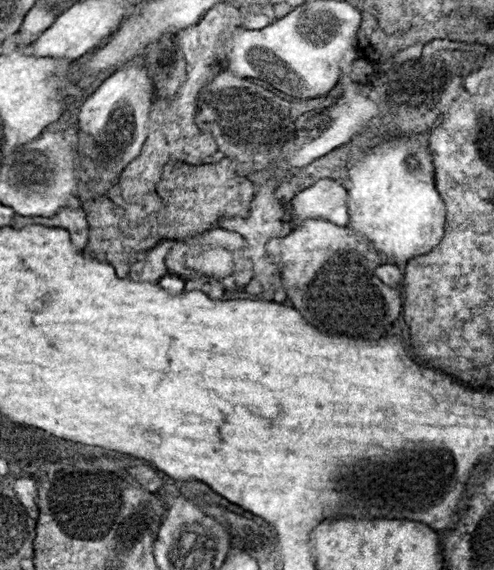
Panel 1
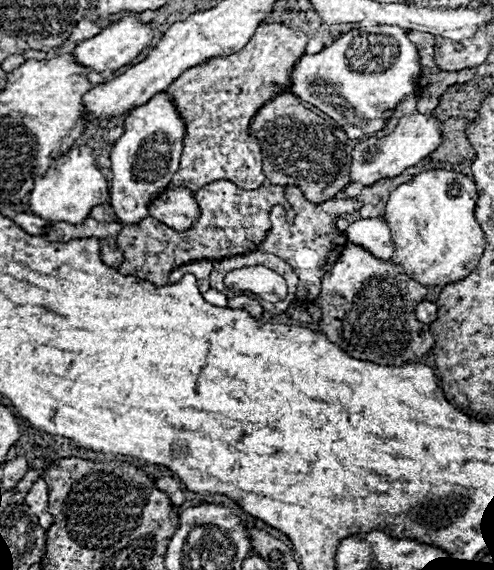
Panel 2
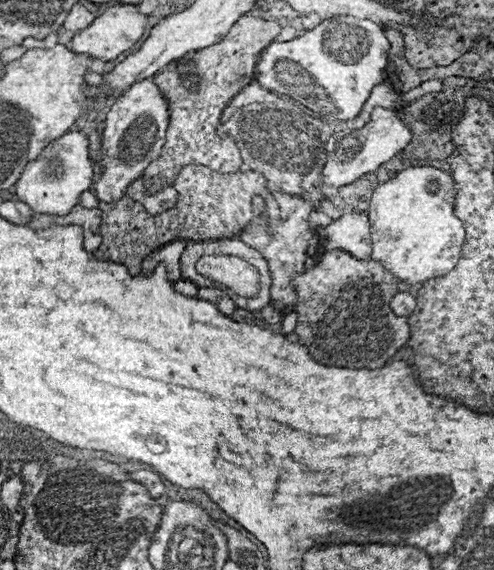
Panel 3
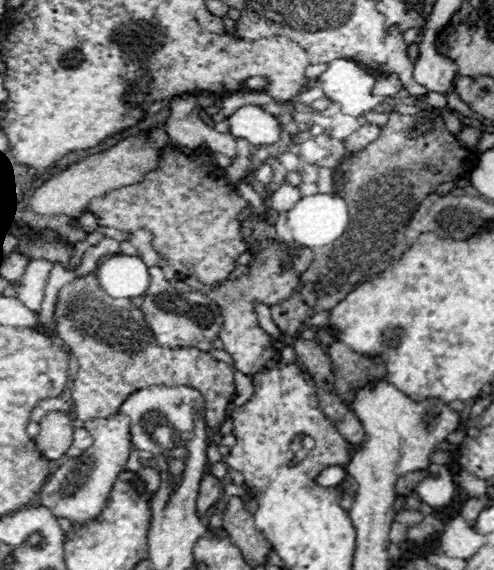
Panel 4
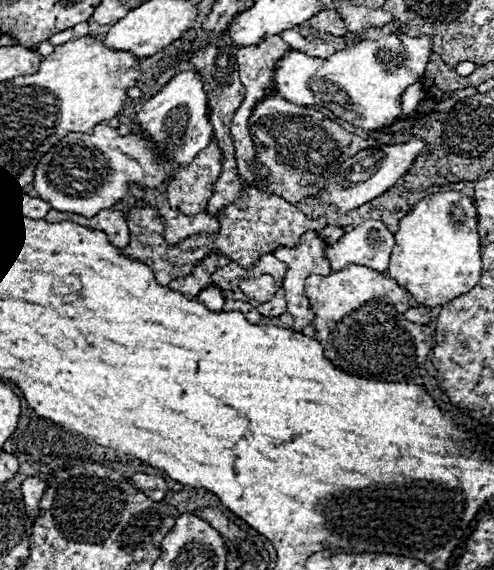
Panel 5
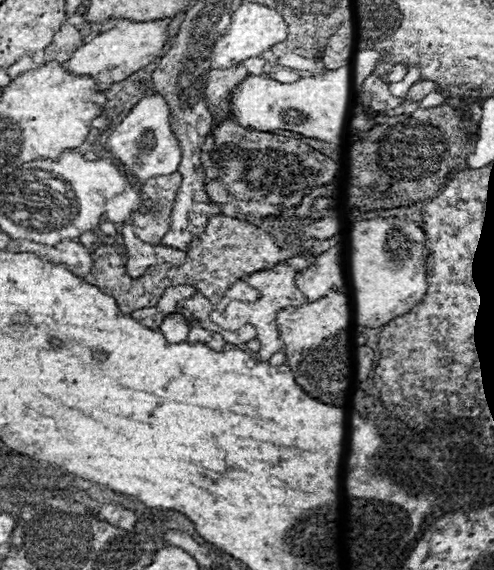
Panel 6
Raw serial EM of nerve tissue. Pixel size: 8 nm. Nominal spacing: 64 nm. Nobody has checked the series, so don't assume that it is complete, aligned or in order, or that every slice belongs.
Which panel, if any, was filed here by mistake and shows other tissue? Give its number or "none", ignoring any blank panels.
4

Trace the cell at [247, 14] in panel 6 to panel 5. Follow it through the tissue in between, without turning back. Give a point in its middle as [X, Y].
[288, 2]

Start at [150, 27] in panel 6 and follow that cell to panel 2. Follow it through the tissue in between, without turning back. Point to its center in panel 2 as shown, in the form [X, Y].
[118, 45]

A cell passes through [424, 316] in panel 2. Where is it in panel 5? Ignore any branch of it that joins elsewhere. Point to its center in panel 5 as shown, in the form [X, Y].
[420, 317]

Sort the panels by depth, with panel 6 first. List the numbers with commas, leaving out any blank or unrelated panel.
6, 5, 1, 3, 2

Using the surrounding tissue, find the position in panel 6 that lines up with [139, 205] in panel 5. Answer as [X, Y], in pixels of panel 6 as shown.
[101, 234]

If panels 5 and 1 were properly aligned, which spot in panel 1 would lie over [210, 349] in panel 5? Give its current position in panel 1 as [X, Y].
[178, 335]

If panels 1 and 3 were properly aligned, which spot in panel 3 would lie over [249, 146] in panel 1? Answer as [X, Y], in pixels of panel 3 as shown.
[277, 164]

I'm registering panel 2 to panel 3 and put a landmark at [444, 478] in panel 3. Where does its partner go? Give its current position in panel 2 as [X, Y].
[469, 486]

